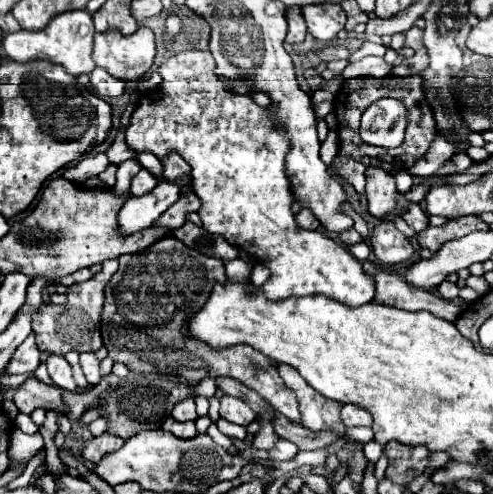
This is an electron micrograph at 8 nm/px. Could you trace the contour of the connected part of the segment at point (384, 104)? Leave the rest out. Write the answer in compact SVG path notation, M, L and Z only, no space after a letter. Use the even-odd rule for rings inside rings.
M385 97L371 104L361 117L359 134L369 145L399 147L405 137L407 109L401 101Z

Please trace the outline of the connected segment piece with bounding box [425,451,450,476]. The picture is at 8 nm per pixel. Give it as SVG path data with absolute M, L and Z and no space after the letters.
M443 451L432 453L430 456L429 465L425 470L425 474L430 476L435 469L444 466L449 461L450 461L450 457L448 453L445 453Z

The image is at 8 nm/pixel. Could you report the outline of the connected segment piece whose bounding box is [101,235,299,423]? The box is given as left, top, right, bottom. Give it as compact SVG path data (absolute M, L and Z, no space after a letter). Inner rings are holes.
M173 235L155 245L121 255L121 265L105 289L105 307L101 337L113 361L125 363L135 373L177 375L189 383L205 377L233 377L257 391L281 415L299 423L299 403L295 391L285 385L277 365L262 352L247 344L222 350L209 349L203 341L189 337L189 317L209 299L213 283L225 283L225 265L221 259L189 251Z

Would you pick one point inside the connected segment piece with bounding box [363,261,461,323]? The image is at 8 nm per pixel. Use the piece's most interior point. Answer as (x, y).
(391, 290)

